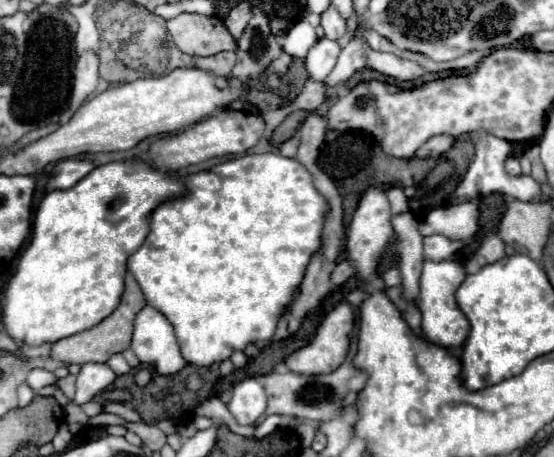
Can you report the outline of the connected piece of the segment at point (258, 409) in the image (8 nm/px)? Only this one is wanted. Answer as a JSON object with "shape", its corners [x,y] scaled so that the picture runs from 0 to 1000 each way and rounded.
{"shape":[[[440,827],[419,845],[412,897],[430,928],[437,932],[462,928],[462,919],[480,897],[480,858],[462,827]]]}

